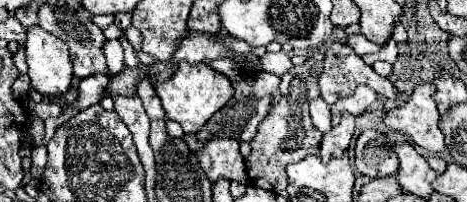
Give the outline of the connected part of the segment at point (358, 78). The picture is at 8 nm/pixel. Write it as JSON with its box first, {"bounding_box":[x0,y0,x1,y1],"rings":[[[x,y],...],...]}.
{"bounding_box":[319,41,397,105],"rings":[[[333,41],[325,53],[325,67],[319,77],[321,97],[333,105],[355,91],[357,85],[367,85],[387,99],[397,97],[397,89],[389,79],[377,75],[347,43]]]}

